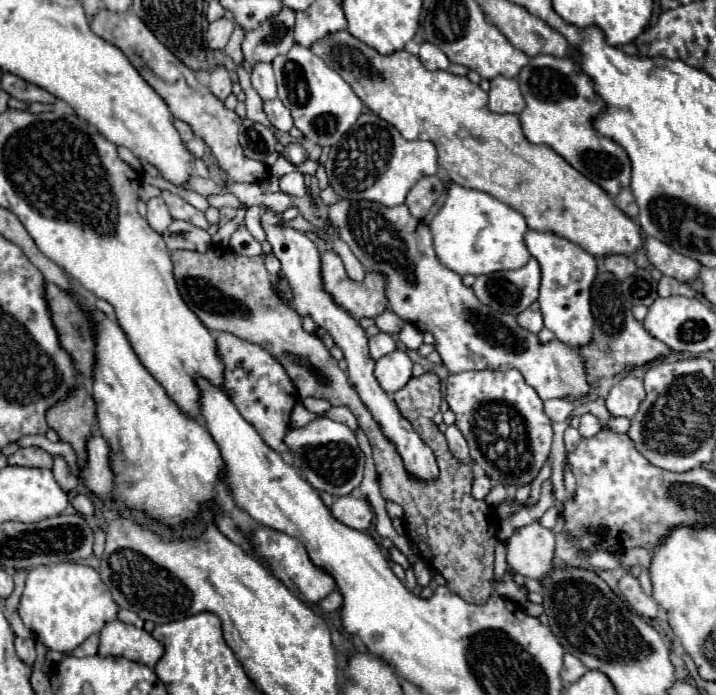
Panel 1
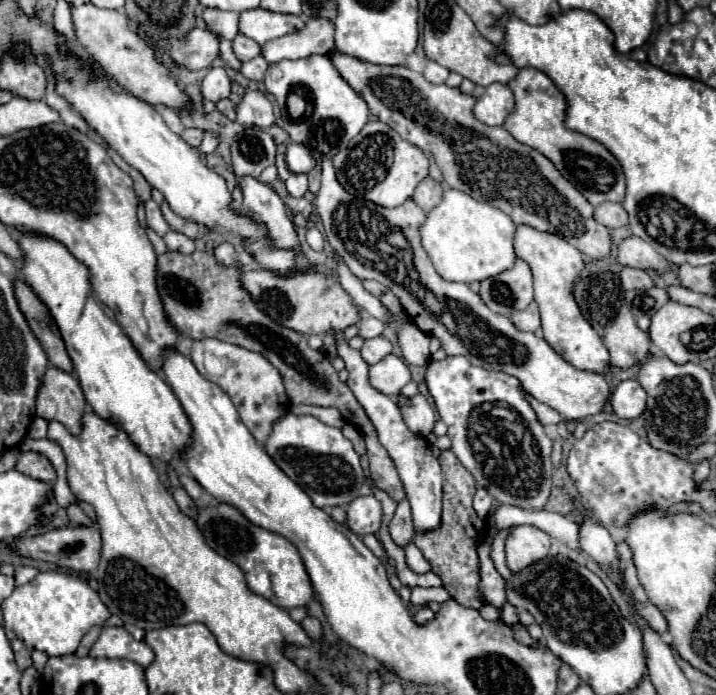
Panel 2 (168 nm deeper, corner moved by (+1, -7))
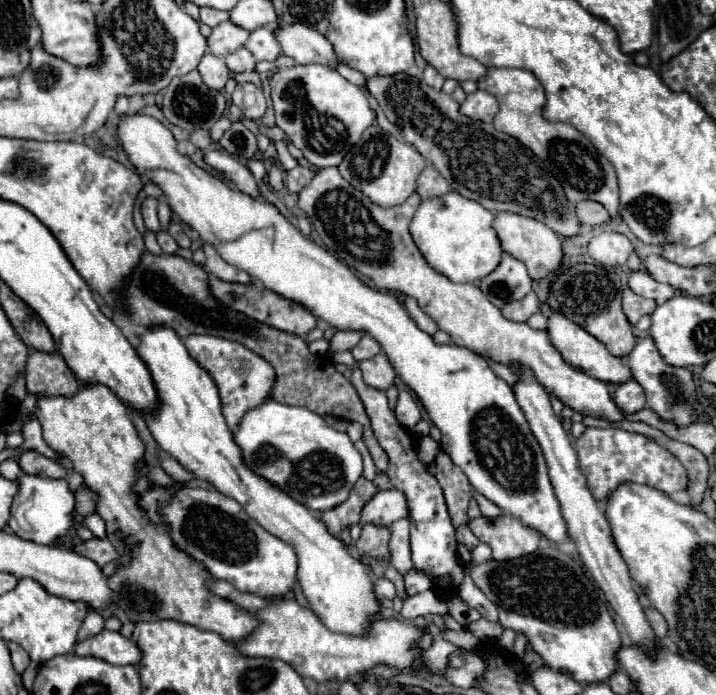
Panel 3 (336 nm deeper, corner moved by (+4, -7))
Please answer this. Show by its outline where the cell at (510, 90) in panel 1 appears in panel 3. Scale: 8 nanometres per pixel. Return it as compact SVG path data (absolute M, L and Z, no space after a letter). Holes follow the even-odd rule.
M475 90L473 94L467 94L465 102L459 106L459 112L481 122L493 122L493 116L497 110L499 110L499 104L495 96L491 96L485 90Z

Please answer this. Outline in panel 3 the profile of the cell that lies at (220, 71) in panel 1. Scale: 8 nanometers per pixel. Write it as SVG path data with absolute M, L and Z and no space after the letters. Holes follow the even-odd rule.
M205 54L201 64L199 64L199 74L203 78L203 82L213 88L213 90L223 90L225 88L225 82L227 82L227 76L229 76L229 70L225 66L225 60L219 58L219 56L213 56L213 54Z

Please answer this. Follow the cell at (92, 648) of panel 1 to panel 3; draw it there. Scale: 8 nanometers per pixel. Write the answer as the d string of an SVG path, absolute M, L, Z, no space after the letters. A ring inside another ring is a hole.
M89 610L85 620L83 620L83 624L81 624L81 628L79 628L77 640L85 640L85 638L91 638L91 636L99 634L103 630L103 626L105 626L103 618L95 610Z

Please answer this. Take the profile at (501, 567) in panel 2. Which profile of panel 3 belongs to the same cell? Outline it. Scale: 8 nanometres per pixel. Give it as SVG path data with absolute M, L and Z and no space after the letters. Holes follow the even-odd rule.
M477 544L477 546L473 546L473 550L471 550L471 558L473 558L475 564L487 562L487 560L491 560L491 548L489 548L487 544Z

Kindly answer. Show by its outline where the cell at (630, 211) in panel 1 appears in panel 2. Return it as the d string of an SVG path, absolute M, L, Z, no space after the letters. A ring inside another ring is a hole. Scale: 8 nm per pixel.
M604 202L604 204L596 206L594 218L608 228L628 226L628 216L626 216L626 210L620 202Z

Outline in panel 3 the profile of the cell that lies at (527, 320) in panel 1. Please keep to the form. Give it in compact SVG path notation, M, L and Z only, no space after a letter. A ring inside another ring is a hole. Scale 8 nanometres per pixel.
M529 292L523 300L517 300L517 302L511 302L511 304L505 304L501 308L503 316L509 318L509 320L515 320L515 322L527 322L527 318L535 312L539 312L539 300L537 300L537 294L535 292Z

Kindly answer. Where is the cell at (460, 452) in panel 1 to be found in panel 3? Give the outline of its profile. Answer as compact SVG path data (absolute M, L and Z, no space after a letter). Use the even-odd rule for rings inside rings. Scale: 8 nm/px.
M425 436L425 438L421 438L421 440L419 440L417 456L419 456L419 460L421 460L423 464L431 464L431 462L435 460L435 456L437 456L437 454L439 454L439 444L437 444L433 438Z

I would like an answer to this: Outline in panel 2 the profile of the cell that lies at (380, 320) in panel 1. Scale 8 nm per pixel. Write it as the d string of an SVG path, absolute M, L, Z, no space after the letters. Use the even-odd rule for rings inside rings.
M368 318L368 320L362 320L360 322L360 336L364 340L382 336L382 332L384 332L384 322L380 322L378 318Z

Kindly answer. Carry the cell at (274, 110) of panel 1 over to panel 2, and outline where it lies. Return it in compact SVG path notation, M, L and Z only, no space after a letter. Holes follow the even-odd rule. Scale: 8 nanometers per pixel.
M246 90L242 104L238 108L236 122L244 126L270 128L272 124L276 124L276 114L272 110L272 104L260 90Z

